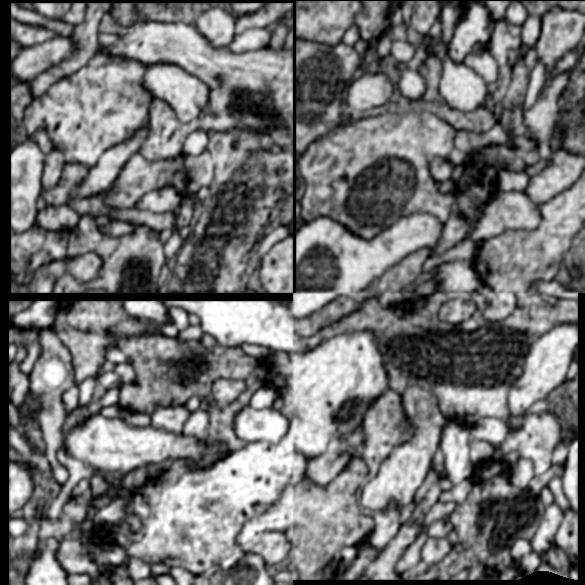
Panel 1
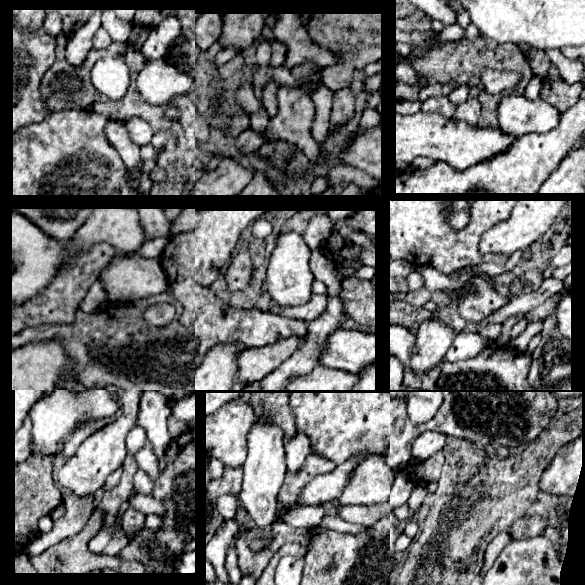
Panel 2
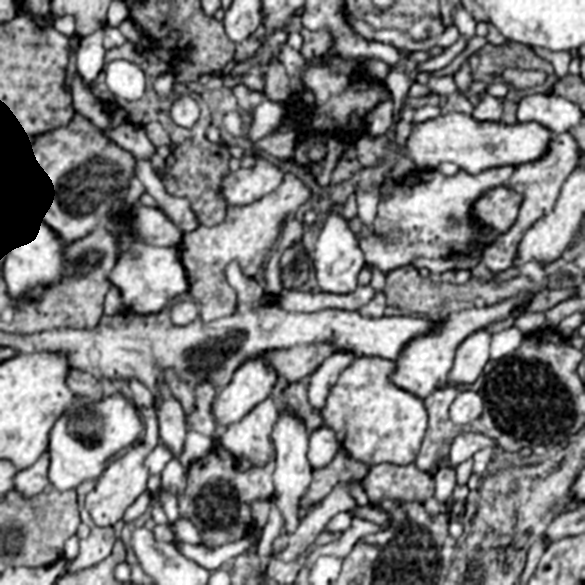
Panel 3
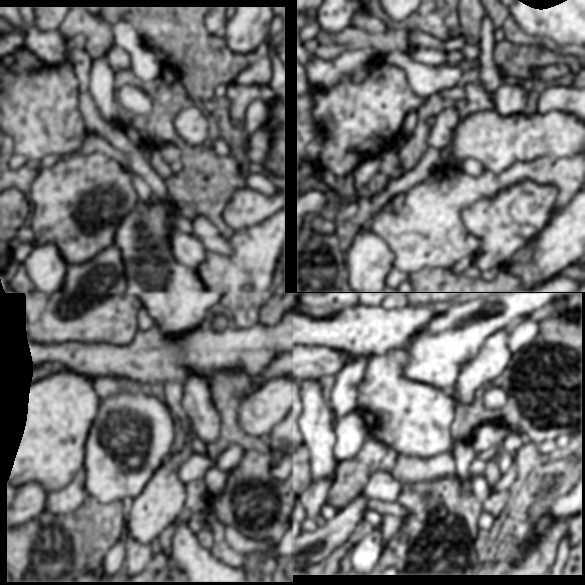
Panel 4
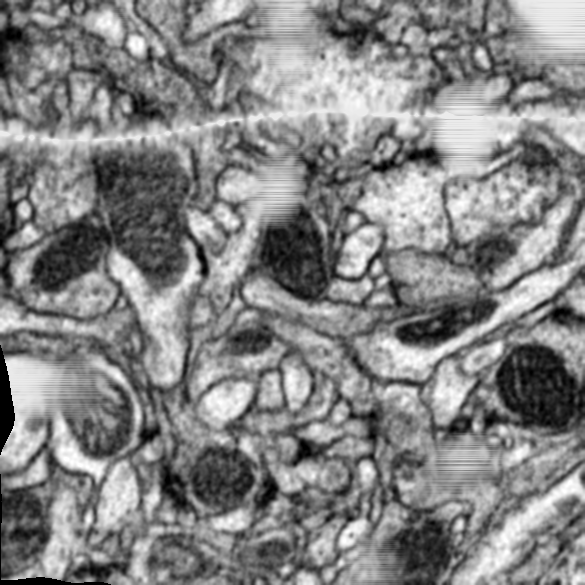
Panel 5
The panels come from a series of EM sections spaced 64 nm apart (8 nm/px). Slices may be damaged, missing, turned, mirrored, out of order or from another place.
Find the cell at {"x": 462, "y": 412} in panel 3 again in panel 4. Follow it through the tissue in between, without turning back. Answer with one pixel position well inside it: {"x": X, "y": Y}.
{"x": 496, "y": 397}

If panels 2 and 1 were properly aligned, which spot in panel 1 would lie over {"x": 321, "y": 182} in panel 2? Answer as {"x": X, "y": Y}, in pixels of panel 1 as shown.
{"x": 68, "y": 479}

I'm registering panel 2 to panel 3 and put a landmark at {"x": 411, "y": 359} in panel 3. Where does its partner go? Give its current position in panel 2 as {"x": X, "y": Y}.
{"x": 360, "y": 372}

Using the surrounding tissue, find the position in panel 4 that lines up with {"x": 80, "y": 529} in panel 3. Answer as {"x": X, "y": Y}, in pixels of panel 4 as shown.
{"x": 123, "y": 539}

